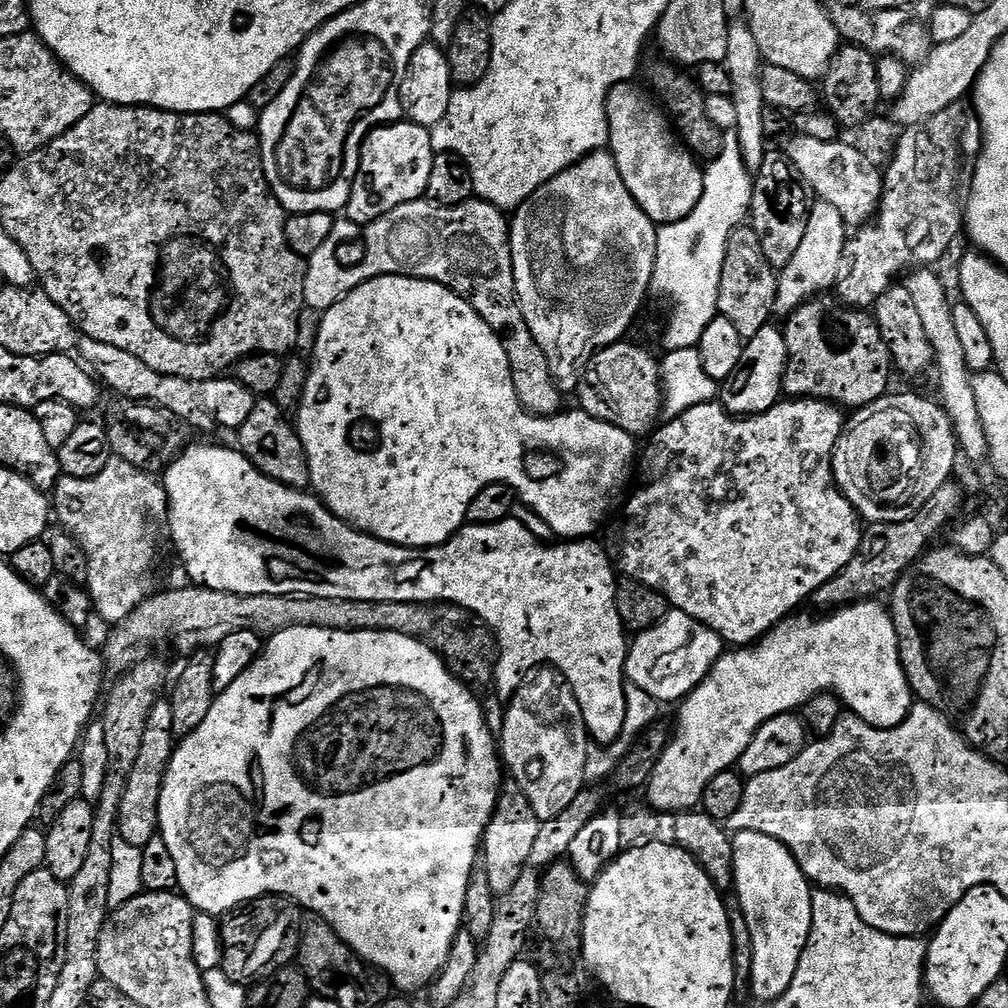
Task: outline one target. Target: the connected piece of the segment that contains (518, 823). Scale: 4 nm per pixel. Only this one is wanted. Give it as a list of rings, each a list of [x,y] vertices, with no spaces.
[[[508,782],[500,789],[500,797],[496,799],[496,809],[490,818],[490,822],[484,831],[484,843],[482,845],[482,866],[490,878],[490,890],[495,896],[505,896],[514,887],[514,882],[522,878],[522,870],[530,858],[530,850],[534,846],[534,838],[538,838],[538,830],[541,820],[534,814],[534,806],[526,798],[526,794],[515,782]]]

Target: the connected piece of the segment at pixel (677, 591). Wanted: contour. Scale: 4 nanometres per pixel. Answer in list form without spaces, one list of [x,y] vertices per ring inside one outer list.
[[[788,398],[783,402],[776,404],[770,410],[760,412],[759,414],[757,414],[757,416],[746,416],[741,418],[738,416],[733,416],[731,412],[727,412],[724,409],[723,404],[719,402],[713,402],[710,404],[699,404],[698,406],[694,406],[690,410],[686,410],[684,413],[682,413],[682,415],[673,416],[671,417],[671,419],[664,423],[661,423],[659,427],[657,427],[655,431],[651,433],[651,436],[653,435],[652,445],[650,445],[649,448],[645,450],[645,452],[643,449],[642,455],[639,457],[638,476],[640,472],[640,485],[638,485],[637,488],[635,485],[635,487],[631,489],[630,495],[623,501],[622,511],[619,513],[619,515],[621,514],[620,521],[618,521],[612,529],[610,529],[611,527],[607,529],[607,532],[609,531],[608,544],[606,543],[608,559],[612,561],[613,569],[615,569],[615,571],[619,573],[621,577],[630,580],[637,580],[638,582],[642,582],[646,586],[650,586],[654,590],[658,590],[665,596],[666,599],[668,599],[669,605],[671,605],[671,607],[675,609],[675,611],[690,614],[690,618],[694,618],[700,624],[704,624],[710,630],[714,630],[715,632],[717,632],[718,635],[720,635],[721,641],[723,641],[725,645],[755,645],[757,641],[767,636],[768,633],[771,632],[772,629],[780,623],[780,621],[787,620],[789,616],[793,615],[793,613],[795,613],[797,609],[799,609],[796,607],[798,607],[799,604],[807,598],[807,596],[808,599],[815,597],[816,592],[823,584],[833,580],[834,577],[836,577],[836,575],[838,575],[838,573],[841,572],[841,570],[846,566],[846,562],[850,562],[850,558],[854,558],[854,554],[856,553],[856,551],[858,550],[858,546],[860,545],[860,537],[862,535],[862,517],[860,513],[856,511],[856,507],[854,507],[852,503],[850,503],[848,499],[846,499],[846,497],[843,496],[842,493],[840,493],[840,487],[836,485],[834,470],[832,469],[832,455],[834,454],[834,450],[838,446],[840,435],[844,433],[844,429],[846,427],[845,413],[841,411],[841,409],[837,407],[837,405],[828,403],[827,400],[805,400],[803,398]]]

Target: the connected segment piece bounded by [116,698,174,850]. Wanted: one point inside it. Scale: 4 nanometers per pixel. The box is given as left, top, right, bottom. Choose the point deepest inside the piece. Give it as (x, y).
(138, 819)

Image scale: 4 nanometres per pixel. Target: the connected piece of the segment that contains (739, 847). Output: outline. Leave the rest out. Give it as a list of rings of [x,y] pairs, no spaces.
[[[737,832],[732,836],[734,846],[734,894],[740,899],[742,914],[746,914],[746,926],[750,926],[752,939],[752,983],[751,999],[761,1000],[771,1005],[786,990],[790,990],[790,982],[794,982],[794,973],[798,970],[798,962],[802,958],[802,950],[806,950],[806,942],[810,938],[812,925],[812,893],[813,885],[805,876],[800,864],[792,857],[792,851],[782,842],[757,832]]]

